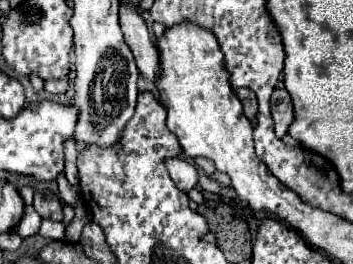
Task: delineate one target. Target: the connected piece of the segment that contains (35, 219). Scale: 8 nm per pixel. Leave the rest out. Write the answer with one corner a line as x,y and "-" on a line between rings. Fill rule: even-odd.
27,205
25,207
25,217
21,219
21,227
17,227
17,233
27,239
31,235
35,235
39,231
39,225
41,225
41,215
33,209
33,205

